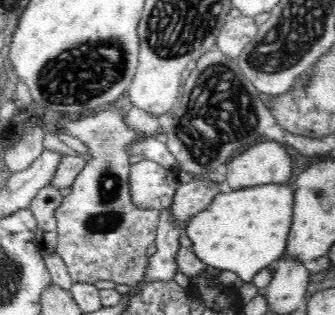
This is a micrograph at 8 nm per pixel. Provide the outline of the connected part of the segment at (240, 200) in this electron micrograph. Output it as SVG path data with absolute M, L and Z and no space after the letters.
M286 183L252 185L219 193L187 225L186 234L194 242L194 255L208 266L231 270L242 282L251 282L262 268L274 265L286 250L293 222L293 196Z

